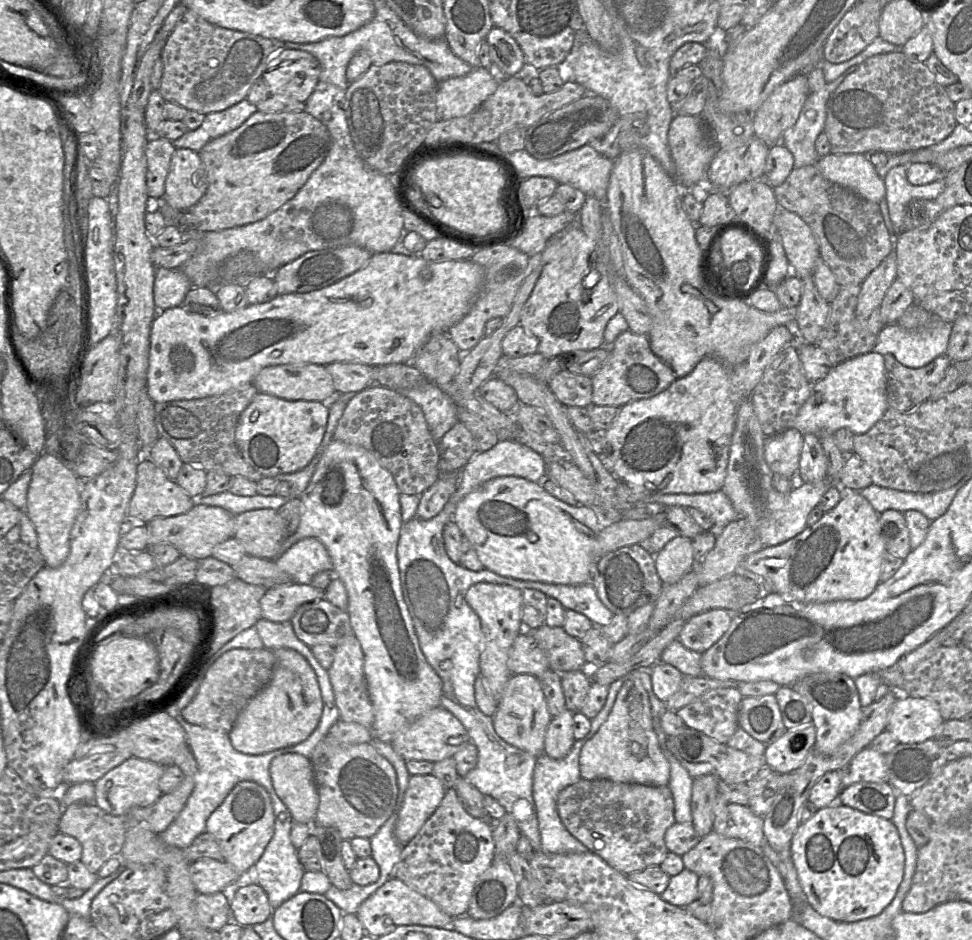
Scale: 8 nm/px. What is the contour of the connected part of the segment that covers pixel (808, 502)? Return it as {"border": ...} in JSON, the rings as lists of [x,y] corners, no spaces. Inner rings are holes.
{"border":[[[751,398],[744,400],[736,416],[736,425],[729,451],[727,474],[722,491],[730,499],[738,518],[746,518],[757,530],[764,547],[776,546],[794,538],[807,527],[807,517],[816,507],[831,485],[837,485],[826,478],[816,483],[799,483],[787,493],[777,491],[773,486],[774,473],[764,457],[764,435],[754,413]]]}

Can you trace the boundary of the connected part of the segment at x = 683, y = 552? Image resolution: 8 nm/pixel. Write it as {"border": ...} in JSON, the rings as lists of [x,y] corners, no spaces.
{"border":[[[681,535],[670,540],[655,555],[656,570],[664,585],[679,581],[695,564],[692,540]]]}

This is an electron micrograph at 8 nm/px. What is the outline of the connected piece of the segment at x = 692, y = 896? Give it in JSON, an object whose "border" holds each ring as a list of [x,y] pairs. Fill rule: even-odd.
{"border":[[[684,868],[679,874],[670,877],[669,884],[660,897],[672,905],[685,907],[699,899],[698,878],[695,872]]]}

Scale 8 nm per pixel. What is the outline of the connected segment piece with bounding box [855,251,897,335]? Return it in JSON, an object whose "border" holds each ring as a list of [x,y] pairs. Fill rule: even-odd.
{"border":[[[891,252],[862,282],[855,309],[856,320],[877,335],[884,324],[880,308],[887,290],[897,278],[897,259]]]}

